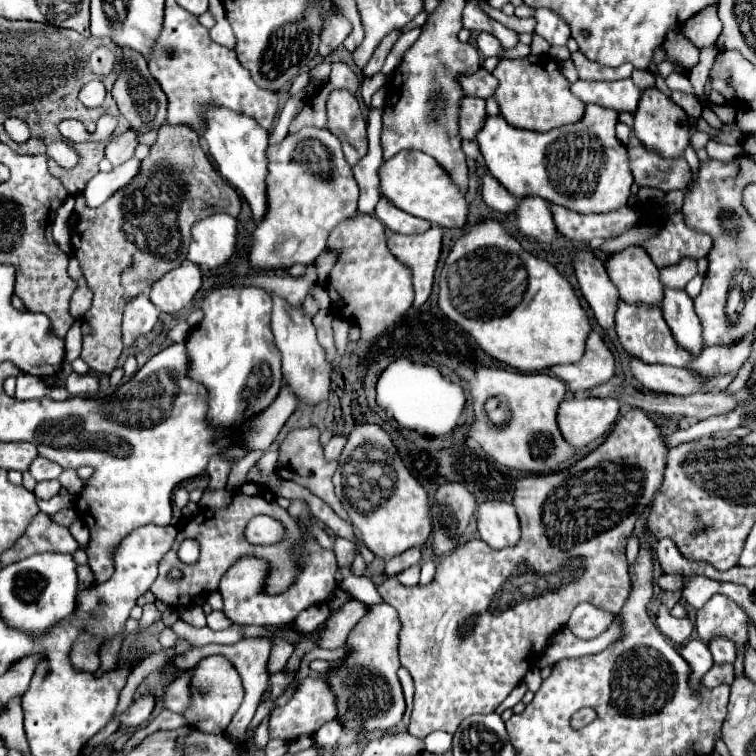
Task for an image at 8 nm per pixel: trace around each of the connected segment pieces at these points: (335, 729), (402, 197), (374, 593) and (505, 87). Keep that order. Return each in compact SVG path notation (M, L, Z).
M332 719L332 721L330 721L328 725L324 725L314 737L316 737L316 743L318 743L318 745L336 745L338 739L340 739L340 735L342 735L342 731L344 731L344 727L340 725L340 721Z
M400 151L380 169L380 195L388 197L402 211L436 223L440 227L464 227L468 221L468 201L464 191L452 183L448 171L430 155L422 151Z
M338 567L336 581L338 581L338 587L342 587L344 591L348 591L352 595L352 599L356 599L356 601L360 601L368 607L384 601L384 599L380 599L380 593L378 593L376 585L368 577L354 575L348 567Z
M546 53L528 55L524 59L502 59L494 69L494 77L500 81L494 95L500 105L500 115L514 127L550 131L554 127L576 123L584 115L586 105L572 95L568 79L560 73L558 63Z

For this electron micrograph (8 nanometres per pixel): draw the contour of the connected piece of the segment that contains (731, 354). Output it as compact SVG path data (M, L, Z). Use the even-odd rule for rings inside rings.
M748 333L748 337L744 337L744 341L736 341L736 345L706 347L694 361L690 361L690 367L706 377L736 375L742 363L748 361L752 343L754 343L754 333Z

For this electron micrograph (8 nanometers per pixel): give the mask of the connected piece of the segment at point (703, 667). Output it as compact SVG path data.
M690 639L688 643L684 643L680 647L680 655L684 655L684 659L690 663L694 683L700 681L702 675L714 665L708 645L704 641L700 641L700 639Z

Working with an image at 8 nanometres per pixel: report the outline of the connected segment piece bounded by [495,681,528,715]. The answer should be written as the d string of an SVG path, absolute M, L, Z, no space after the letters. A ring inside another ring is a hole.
M522 681L522 683L520 683L520 685L516 685L516 689L514 689L514 691L512 691L512 693L510 693L510 695L508 695L508 697L506 697L506 699L504 699L500 705L498 705L495 712L501 715L502 711L512 709L514 705L516 705L516 703L518 703L518 701L524 697L524 693L526 693L526 691L528 691L526 681Z

